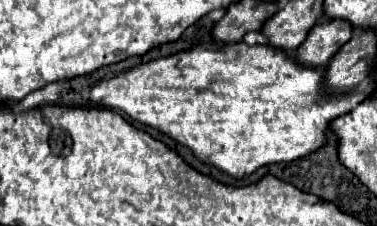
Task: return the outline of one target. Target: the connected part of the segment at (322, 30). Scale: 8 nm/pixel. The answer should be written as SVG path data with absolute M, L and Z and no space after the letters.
M322 20L318 22L298 46L294 60L302 66L312 66L312 68L324 68L334 52L346 40L352 36L352 26L342 22L342 20Z

